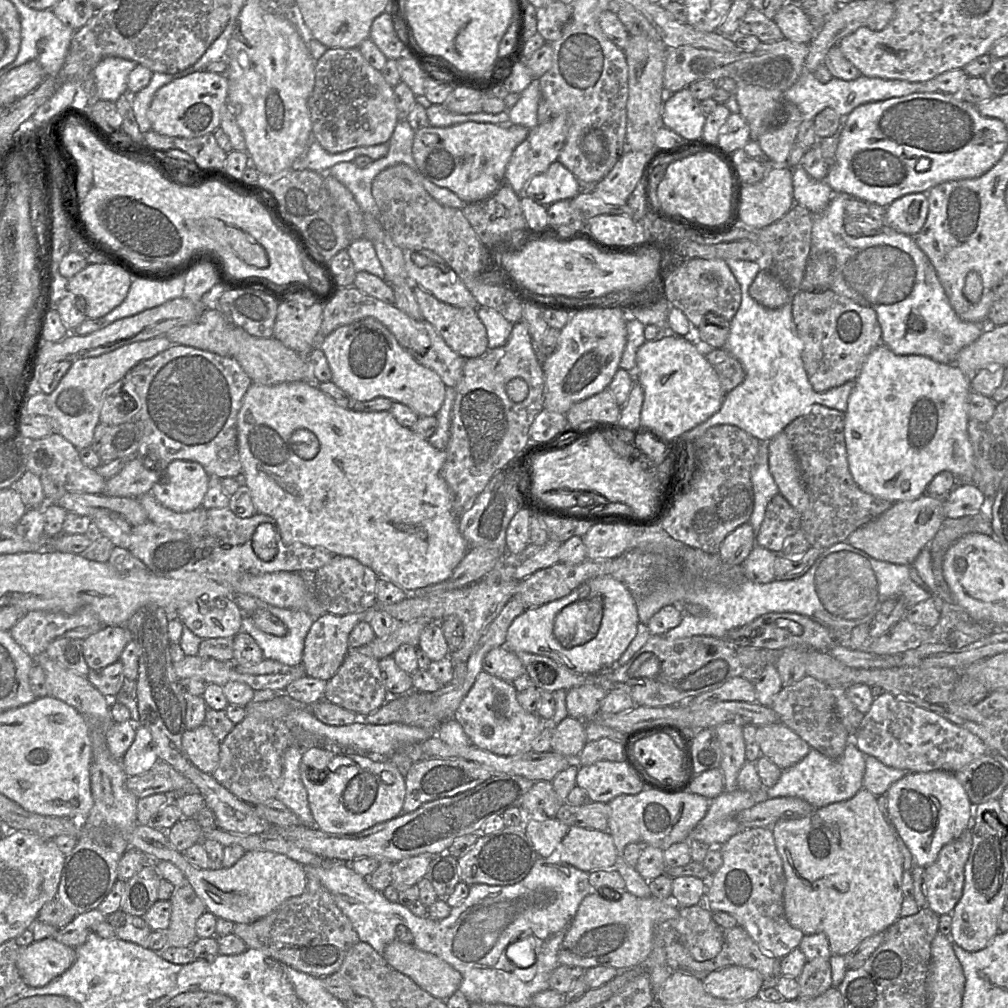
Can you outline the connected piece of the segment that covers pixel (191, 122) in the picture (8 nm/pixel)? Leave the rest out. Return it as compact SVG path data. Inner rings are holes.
M198 71L175 79L155 93L147 117L155 132L180 138L196 138L213 133L221 122L221 108L227 105L228 79L219 73Z

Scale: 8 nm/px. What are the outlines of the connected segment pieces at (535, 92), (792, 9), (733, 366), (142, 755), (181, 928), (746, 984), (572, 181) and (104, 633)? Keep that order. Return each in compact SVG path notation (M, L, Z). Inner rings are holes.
M533 79L531 83L520 93L517 103L507 109L510 124L522 125L533 129L538 123L538 105L542 98L539 79Z
M787 2L776 13L773 21L777 24L784 38L801 43L810 43L815 35L811 18L799 4Z
M714 349L705 355L706 360L714 369L724 394L740 385L745 372L741 363L725 349Z
M137 725L135 740L121 759L128 777L149 771L159 761L150 731L144 725Z
M189 884L178 887L171 898L172 913L167 928L168 946L188 947L197 939L196 922L206 906Z
M741 966L713 971L702 983L706 992L713 997L730 1001L753 999L764 988L763 977L758 971Z
M554 161L548 167L548 169L534 176L524 188L524 194L518 194L521 196L527 196L534 200L536 203L549 206L557 201L561 200L571 200L576 197L582 190L584 185L582 185L576 176L570 172L563 164L559 161Z
M104 626L82 642L84 659L91 670L103 669L117 661L131 641L125 626Z

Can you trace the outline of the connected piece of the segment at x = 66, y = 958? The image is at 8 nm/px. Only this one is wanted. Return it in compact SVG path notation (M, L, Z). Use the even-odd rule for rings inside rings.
M53 937L45 938L19 948L17 968L28 987L43 987L69 969L75 958L75 948L62 944Z

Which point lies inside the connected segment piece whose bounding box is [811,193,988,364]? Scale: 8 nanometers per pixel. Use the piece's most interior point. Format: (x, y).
(888, 272)

